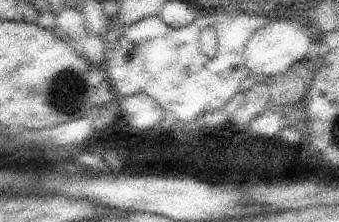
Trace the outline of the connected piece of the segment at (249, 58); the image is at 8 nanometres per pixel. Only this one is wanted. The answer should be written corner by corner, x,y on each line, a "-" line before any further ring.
288,18
268,22
264,28
256,30
246,44
246,50
244,50
246,68
250,70
252,76
262,74
266,78
286,72
288,68
292,68
296,62
300,62
306,56
306,52
310,48
310,38
308,38
310,30
312,30
312,26
304,26
304,24
288,20

